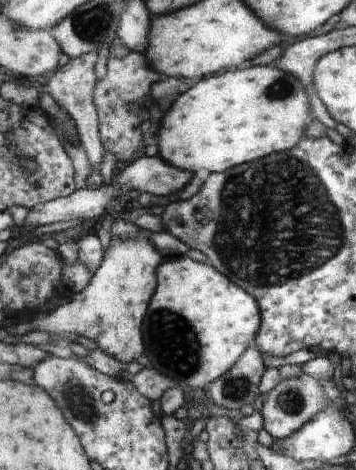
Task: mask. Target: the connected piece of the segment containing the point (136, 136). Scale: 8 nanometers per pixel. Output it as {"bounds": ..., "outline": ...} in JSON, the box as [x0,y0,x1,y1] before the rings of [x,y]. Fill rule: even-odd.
{"bounds":[93,52,166,165],"outline":[[[131,52],[123,58],[108,57],[107,74],[102,81],[98,81],[94,87],[93,103],[95,104],[99,118],[99,137],[106,152],[114,153],[119,165],[128,164],[132,154],[142,143],[142,131],[140,124],[142,119],[128,110],[130,104],[139,105],[140,98],[146,96],[148,86],[152,86],[156,80],[166,79],[160,76],[158,71],[149,67],[149,62],[144,54]]]}

